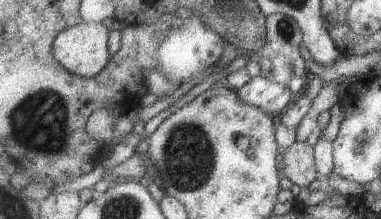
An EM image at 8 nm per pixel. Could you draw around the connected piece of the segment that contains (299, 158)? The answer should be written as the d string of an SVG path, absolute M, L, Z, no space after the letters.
M300 141L284 151L282 169L285 176L299 188L308 188L312 181L320 180L315 149Z

